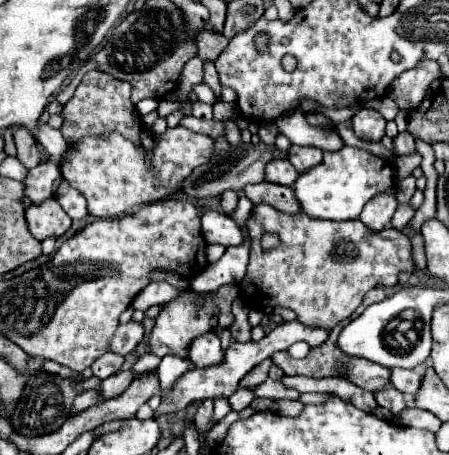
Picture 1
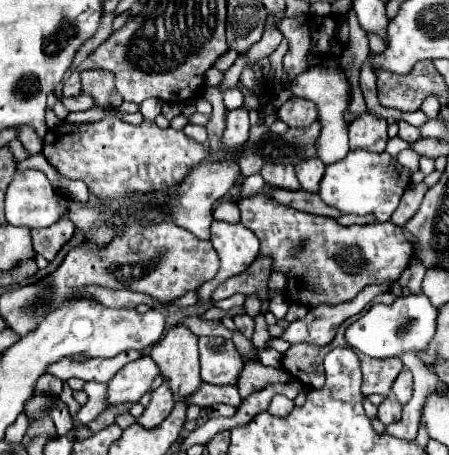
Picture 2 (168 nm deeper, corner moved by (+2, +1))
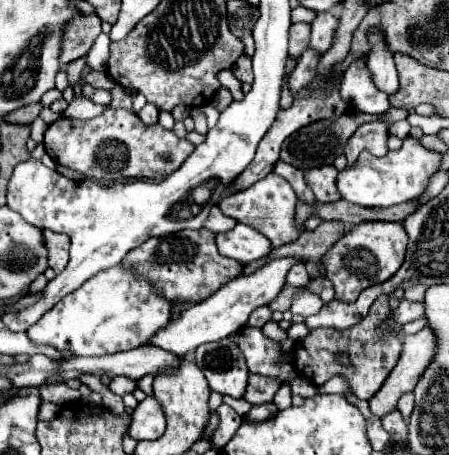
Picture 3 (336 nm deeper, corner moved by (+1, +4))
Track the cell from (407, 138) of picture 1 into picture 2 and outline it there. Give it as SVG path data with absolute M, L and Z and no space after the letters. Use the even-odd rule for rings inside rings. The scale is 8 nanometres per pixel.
M399 120L399 136L403 140L407 140L407 142L417 142L421 138L421 130L411 126L411 124L407 124L405 120Z

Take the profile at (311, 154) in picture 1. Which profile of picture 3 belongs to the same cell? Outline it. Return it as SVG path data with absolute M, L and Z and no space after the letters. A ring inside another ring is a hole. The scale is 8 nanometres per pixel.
M332 165L326 167L312 167L310 171L306 171L306 183L310 185L310 189L314 191L316 199L322 203L332 203L338 201L338 189L336 189L336 169Z

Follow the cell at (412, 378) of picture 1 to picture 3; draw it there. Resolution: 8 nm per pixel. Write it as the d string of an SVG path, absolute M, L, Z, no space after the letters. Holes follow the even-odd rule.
M404 393L398 401L398 411L408 419L412 409L414 409L414 393Z

